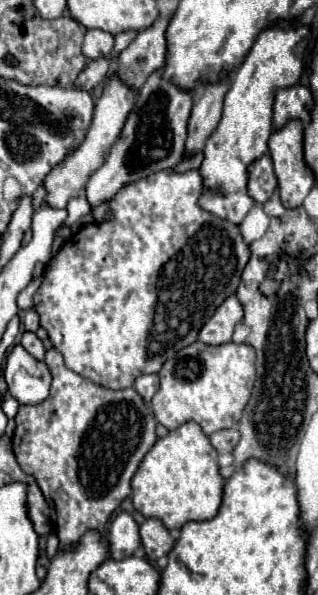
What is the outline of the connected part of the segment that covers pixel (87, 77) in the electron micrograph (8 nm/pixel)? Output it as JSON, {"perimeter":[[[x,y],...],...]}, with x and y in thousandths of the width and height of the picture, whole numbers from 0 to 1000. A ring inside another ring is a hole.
{"perimeter":[[[340,91],[340,94],[321,94],[321,97],[308,97],[308,101],[289,101],[289,104],[252,121],[252,128],[245,128],[245,134],[239,134],[239,145],[264,148],[264,151],[289,151],[302,141],[314,141],[314,138],[333,131],[333,124],[340,124],[346,101],[352,101],[352,97],[358,97],[358,94]]]}

